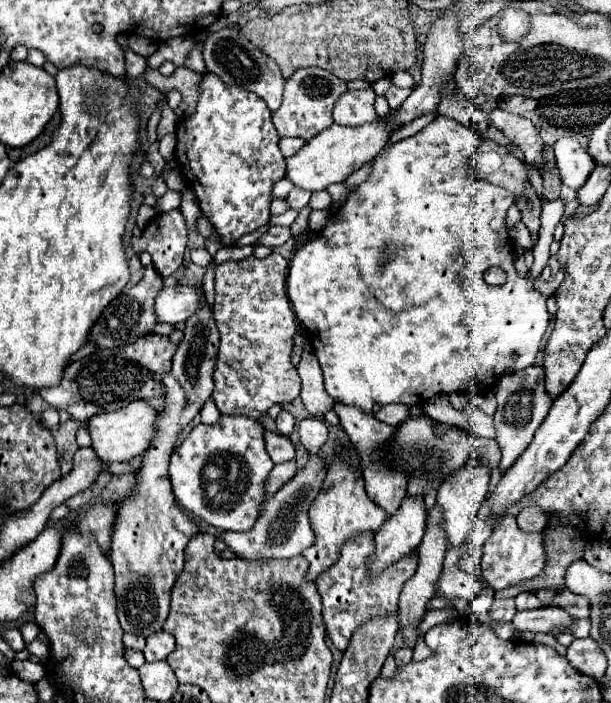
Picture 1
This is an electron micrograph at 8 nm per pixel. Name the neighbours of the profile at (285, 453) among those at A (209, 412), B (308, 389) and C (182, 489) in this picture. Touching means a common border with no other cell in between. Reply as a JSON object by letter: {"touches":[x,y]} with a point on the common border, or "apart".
{"A":"apart","B":"apart","C":{"touches":[265,448]}}

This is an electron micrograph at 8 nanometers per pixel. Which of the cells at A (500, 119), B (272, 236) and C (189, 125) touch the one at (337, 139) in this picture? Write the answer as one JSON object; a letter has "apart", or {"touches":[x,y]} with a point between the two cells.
{"A":"apart","B":"apart","C":{"touches":[285,166]}}

